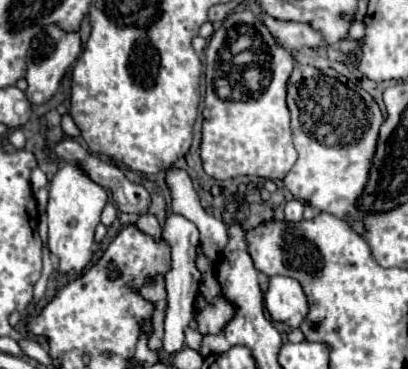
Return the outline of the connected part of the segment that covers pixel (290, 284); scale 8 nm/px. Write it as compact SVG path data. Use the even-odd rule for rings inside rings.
M282 275L270 277L266 307L274 321L282 321L288 327L300 327L302 319L308 315L308 299L302 285L296 279Z

